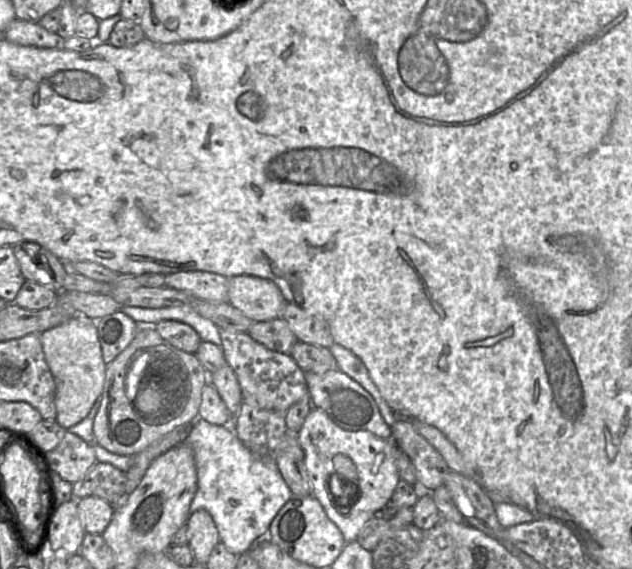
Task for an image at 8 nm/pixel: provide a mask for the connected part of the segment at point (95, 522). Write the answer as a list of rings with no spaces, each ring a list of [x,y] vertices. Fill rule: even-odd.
[[[98,496],[77,499],[77,506],[85,533],[102,535],[113,517],[114,506]]]

